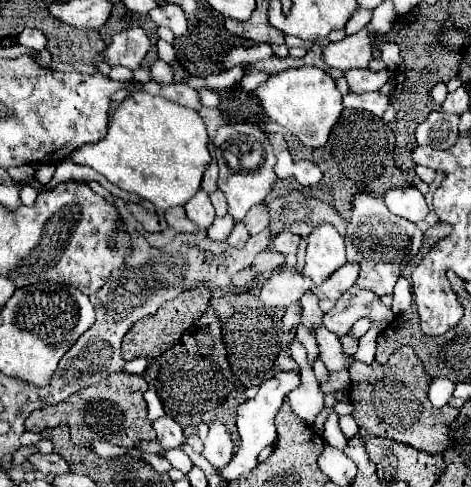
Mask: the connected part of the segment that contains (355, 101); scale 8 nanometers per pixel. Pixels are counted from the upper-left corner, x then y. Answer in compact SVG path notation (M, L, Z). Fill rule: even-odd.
M380 91L366 92L366 94L346 94L342 100L344 108L356 108L356 110L368 111L374 116L382 118L390 100L386 98L386 94Z

